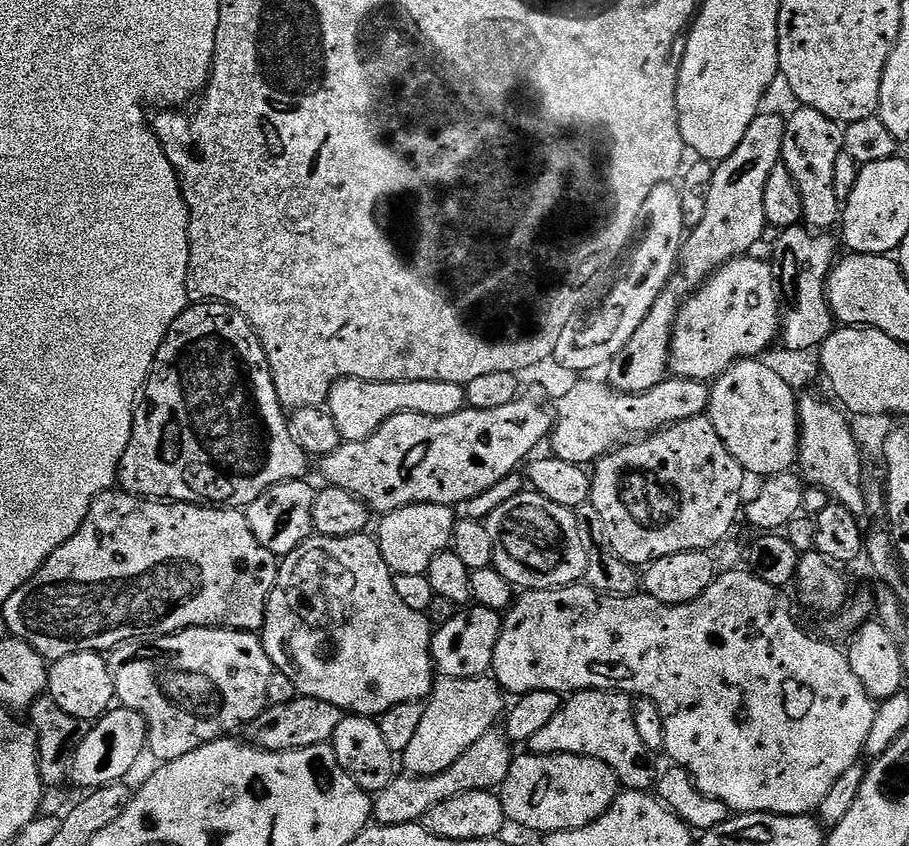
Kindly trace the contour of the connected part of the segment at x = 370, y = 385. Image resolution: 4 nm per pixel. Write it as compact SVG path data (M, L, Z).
M339 380L330 390L328 413L338 425L338 434L344 442L362 442L370 438L390 418L398 414L426 414L430 417L446 417L464 410L465 390L463 385L438 381Z

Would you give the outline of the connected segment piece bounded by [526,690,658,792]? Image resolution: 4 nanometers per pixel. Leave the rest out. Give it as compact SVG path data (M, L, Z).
M573 692L561 703L558 714L554 714L554 718L526 742L527 751L538 756L589 756L613 768L625 789L648 792L657 787L658 768L656 772L652 765L653 753L649 752L646 742L642 742L638 726L634 726L633 707L633 697L622 692Z

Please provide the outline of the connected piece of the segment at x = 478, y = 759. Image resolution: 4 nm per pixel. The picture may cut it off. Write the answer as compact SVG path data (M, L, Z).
M493 730L454 762L446 771L436 776L413 776L411 774L397 775L389 782L374 800L374 820L376 824L414 824L423 821L438 802L450 802L450 798L458 798L458 794L467 792L490 792L499 789L510 774L510 766L514 759L514 748L503 731Z

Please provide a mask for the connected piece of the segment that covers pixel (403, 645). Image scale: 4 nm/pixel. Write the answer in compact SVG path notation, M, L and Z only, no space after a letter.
M368 534L343 536L342 538L313 535L305 540L302 546L293 550L289 556L283 557L276 573L276 585L268 599L262 629L264 649L268 657L272 659L273 669L286 674L286 678L290 678L290 682L294 682L299 695L318 698L322 702L330 702L330 706L338 706L348 714L373 718L379 718L383 712L398 706L402 702L410 702L411 700L424 702L431 697L434 687L433 635L434 625L427 615L418 610L410 610L410 606L405 606L398 599L398 594L394 594L394 573L389 570L382 558L379 543L373 537L371 540Z

